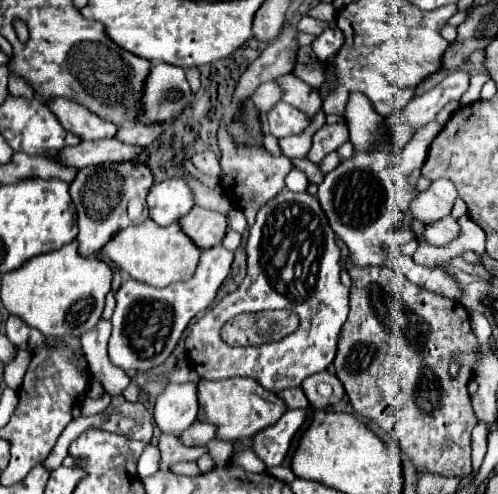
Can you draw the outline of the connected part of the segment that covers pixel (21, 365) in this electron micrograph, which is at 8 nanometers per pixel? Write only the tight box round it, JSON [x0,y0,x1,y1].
[4,348,31,390]

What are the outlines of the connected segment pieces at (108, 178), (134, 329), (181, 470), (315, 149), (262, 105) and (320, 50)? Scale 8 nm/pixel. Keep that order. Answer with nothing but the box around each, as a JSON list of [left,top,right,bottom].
[[70,162,152,256],[108,244,234,370],[170,462,200,476],[306,124,348,164],[252,80,282,114],[312,28,344,64]]

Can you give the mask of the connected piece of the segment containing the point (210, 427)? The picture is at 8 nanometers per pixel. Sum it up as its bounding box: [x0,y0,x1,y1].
[180,420,216,448]

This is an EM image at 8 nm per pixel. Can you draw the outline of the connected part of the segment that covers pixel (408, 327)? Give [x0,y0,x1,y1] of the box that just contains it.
[334,262,480,478]

